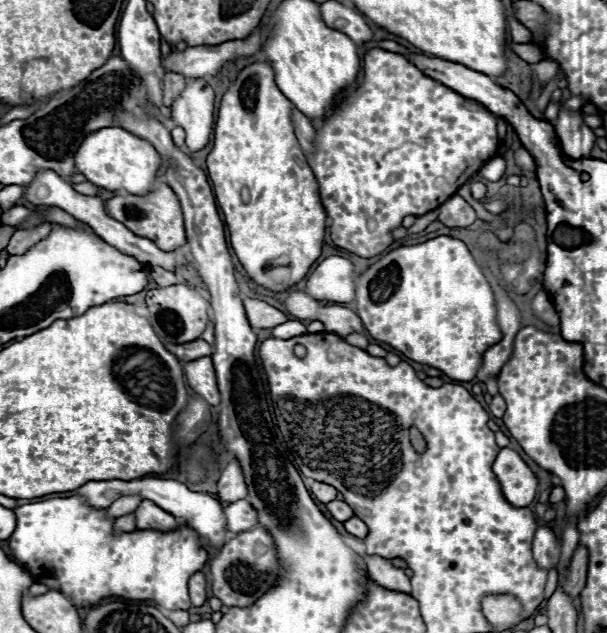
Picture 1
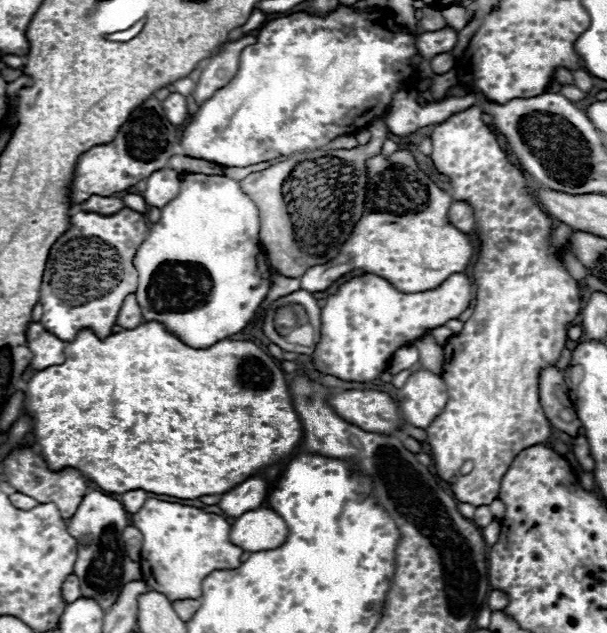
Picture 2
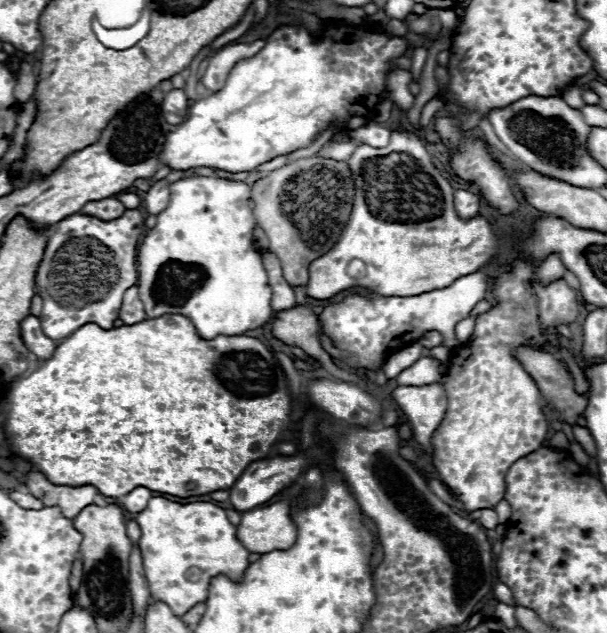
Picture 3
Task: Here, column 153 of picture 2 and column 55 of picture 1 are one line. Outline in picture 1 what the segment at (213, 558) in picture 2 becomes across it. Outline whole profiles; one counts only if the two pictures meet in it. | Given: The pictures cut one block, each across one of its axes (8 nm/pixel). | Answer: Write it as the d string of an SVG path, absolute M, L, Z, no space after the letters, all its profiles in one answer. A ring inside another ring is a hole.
M52 498L52 500L44 500L44 502L32 502L32 504L26 504L26 506L18 506L14 508L14 514L16 514L16 530L14 534L10 536L10 550L14 554L14 560L26 568L32 578L40 584L46 584L50 590L58 590L58 592L64 592L70 600L74 600L76 606L82 606L82 608L88 608L88 606L94 606L96 602L102 602L104 598L126 598L126 600L142 600L142 602L154 602L166 610L188 610L192 604L190 604L190 596L188 596L188 580L192 574L196 574L198 570L202 570L202 566L206 564L208 560L208 550L206 550L206 544L204 540L186 524L182 522L178 528L170 530L170 532L158 532L158 530L134 530L134 532L126 532L126 534L120 534L120 536L114 536L112 534L112 524L114 520L108 520L104 514L98 514L96 508L90 508L88 504L84 504L82 498Z

